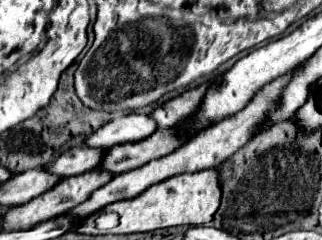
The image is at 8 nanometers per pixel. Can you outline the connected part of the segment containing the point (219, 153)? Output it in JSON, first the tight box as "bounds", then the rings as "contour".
{"bounds":[68,73,288,219],"contour":[[[288,73],[284,77],[278,77],[272,83],[264,85],[264,89],[260,89],[260,93],[256,93],[256,97],[248,103],[248,107],[244,107],[240,113],[236,113],[236,117],[228,117],[228,119],[220,121],[218,125],[210,125],[208,129],[204,129],[204,133],[200,131],[198,135],[188,139],[184,145],[180,145],[180,149],[168,153],[166,157],[150,161],[148,165],[142,165],[140,169],[120,173],[120,177],[112,177],[104,187],[96,189],[84,203],[80,203],[72,211],[68,211],[68,215],[76,217],[76,219],[84,219],[84,217],[104,209],[104,205],[108,205],[108,203],[122,201],[122,199],[132,199],[132,197],[140,195],[142,191],[146,191],[150,185],[166,181],[168,177],[182,175],[182,173],[196,173],[196,171],[204,171],[204,169],[214,169],[216,165],[220,165],[220,161],[228,159],[232,153],[236,153],[236,149],[240,149],[242,145],[246,145],[252,139],[256,125],[266,119],[268,109],[280,97],[280,89],[284,87],[284,81],[288,81]]]}

